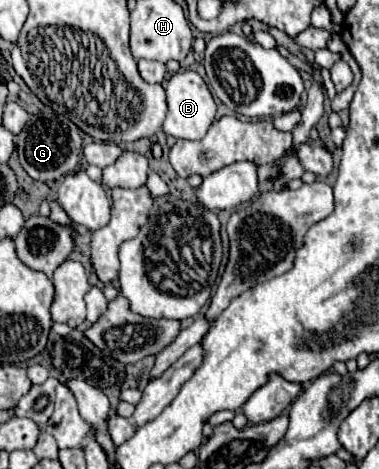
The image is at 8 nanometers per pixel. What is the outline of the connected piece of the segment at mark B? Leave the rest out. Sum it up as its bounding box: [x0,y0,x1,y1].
[162,71,216,139]

